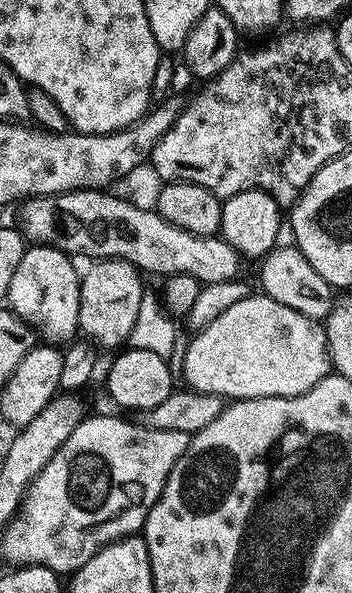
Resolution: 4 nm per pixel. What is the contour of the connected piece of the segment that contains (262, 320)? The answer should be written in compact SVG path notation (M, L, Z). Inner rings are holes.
M250 294L243 298L242 301L237 301L230 309L224 310L217 318L205 328L200 329L196 333L194 340L190 342L189 349L185 352L185 380L190 389L194 392L210 392L211 394L219 394L234 400L254 400L255 398L263 398L264 396L298 396L307 390L311 390L320 382L324 376L330 375L331 372L331 357L329 355L329 338L325 335L325 329L320 323L312 320L300 313L299 310L292 309L290 306L285 306L279 301L275 301L266 294Z

